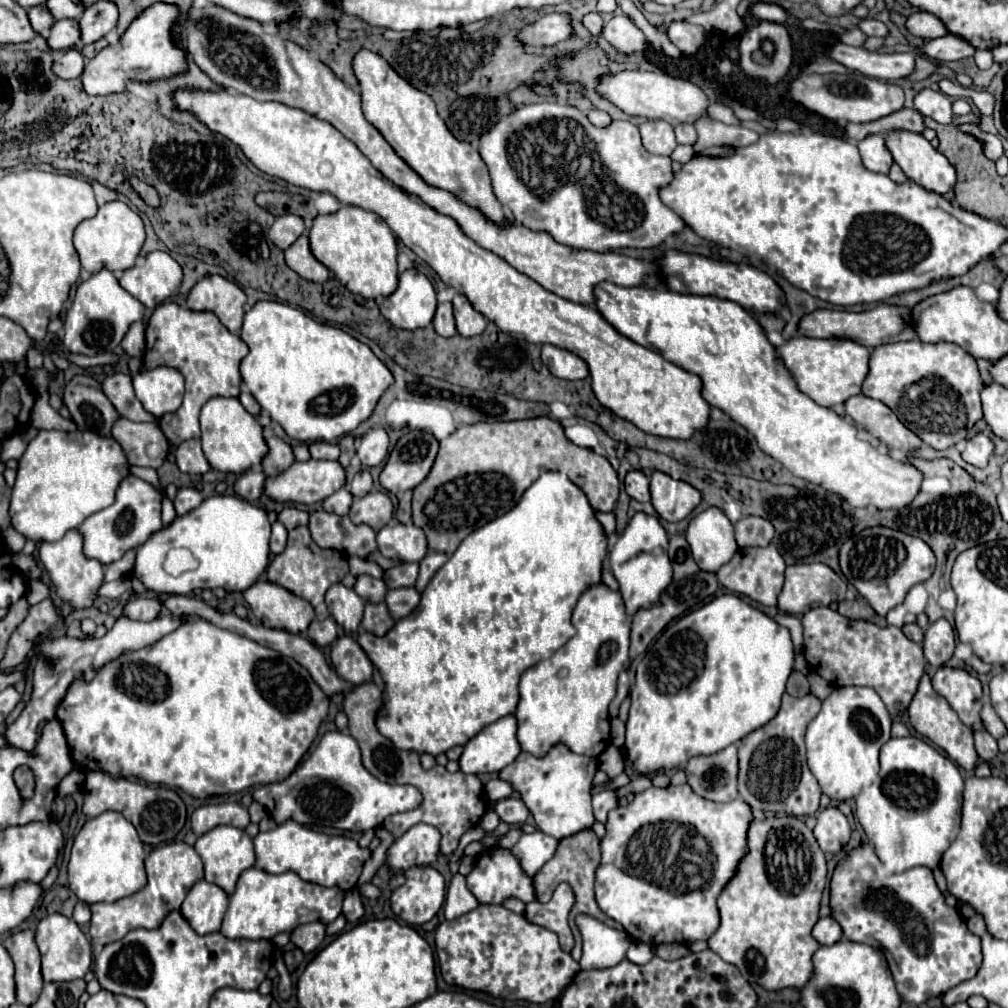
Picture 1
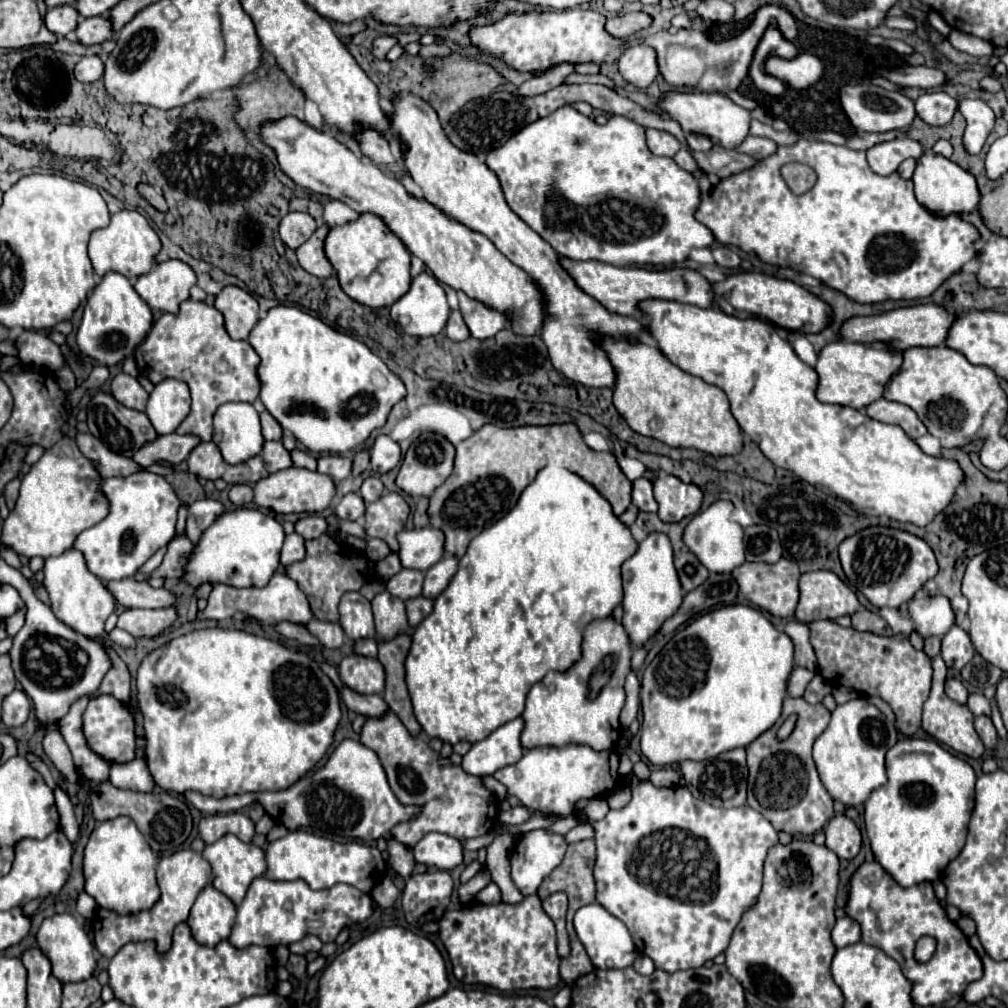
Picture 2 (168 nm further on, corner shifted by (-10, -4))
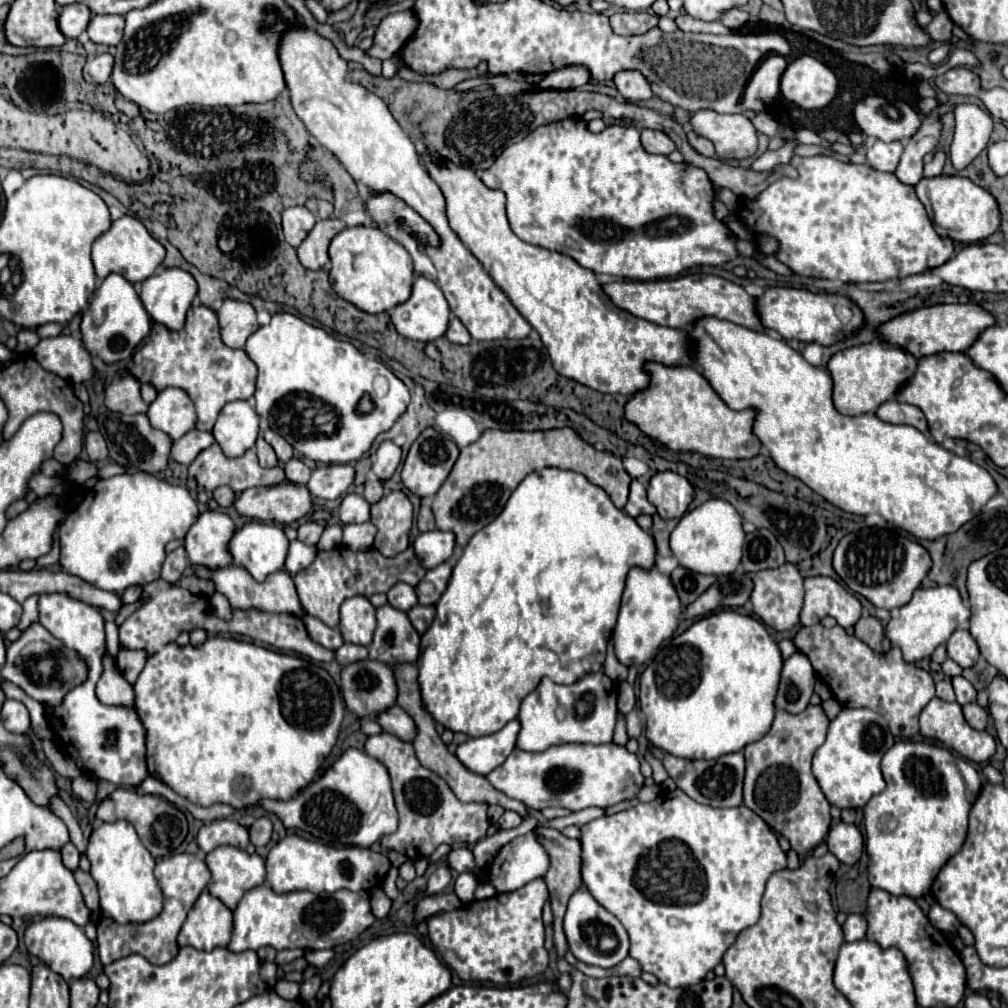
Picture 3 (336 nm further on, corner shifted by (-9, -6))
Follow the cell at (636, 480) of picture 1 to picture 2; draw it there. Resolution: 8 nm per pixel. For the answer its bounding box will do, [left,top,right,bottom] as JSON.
[632,479,658,511]

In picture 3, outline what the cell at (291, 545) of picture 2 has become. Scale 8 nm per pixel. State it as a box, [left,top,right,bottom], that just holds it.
[285,539,317,575]

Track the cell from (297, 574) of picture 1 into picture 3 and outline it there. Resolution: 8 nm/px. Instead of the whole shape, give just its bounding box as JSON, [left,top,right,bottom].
[293,545,425,627]

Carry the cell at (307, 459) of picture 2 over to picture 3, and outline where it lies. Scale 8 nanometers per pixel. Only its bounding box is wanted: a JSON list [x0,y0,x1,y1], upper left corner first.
[283,459,311,485]

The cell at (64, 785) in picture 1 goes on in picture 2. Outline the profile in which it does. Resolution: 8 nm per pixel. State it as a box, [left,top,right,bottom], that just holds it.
[44,725,78,783]

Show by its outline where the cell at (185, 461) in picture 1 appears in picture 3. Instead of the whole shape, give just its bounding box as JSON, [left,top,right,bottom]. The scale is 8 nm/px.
[189,443,285,493]

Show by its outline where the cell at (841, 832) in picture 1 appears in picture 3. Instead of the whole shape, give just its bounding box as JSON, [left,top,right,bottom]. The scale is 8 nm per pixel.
[827,823,863,865]

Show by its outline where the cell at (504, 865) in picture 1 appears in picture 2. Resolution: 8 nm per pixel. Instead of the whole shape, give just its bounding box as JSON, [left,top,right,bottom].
[476,881,500,905]

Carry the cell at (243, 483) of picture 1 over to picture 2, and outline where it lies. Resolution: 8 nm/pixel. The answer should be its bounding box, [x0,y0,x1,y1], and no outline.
[230,485,254,507]

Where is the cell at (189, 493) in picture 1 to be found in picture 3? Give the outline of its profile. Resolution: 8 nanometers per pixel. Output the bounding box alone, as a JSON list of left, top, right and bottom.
[185,511,235,569]

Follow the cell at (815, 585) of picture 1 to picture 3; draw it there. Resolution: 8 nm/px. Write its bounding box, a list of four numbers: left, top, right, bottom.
[801,577,861,627]

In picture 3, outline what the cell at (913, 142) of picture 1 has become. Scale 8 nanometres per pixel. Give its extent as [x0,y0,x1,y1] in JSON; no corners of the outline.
[915,175,1001,243]

